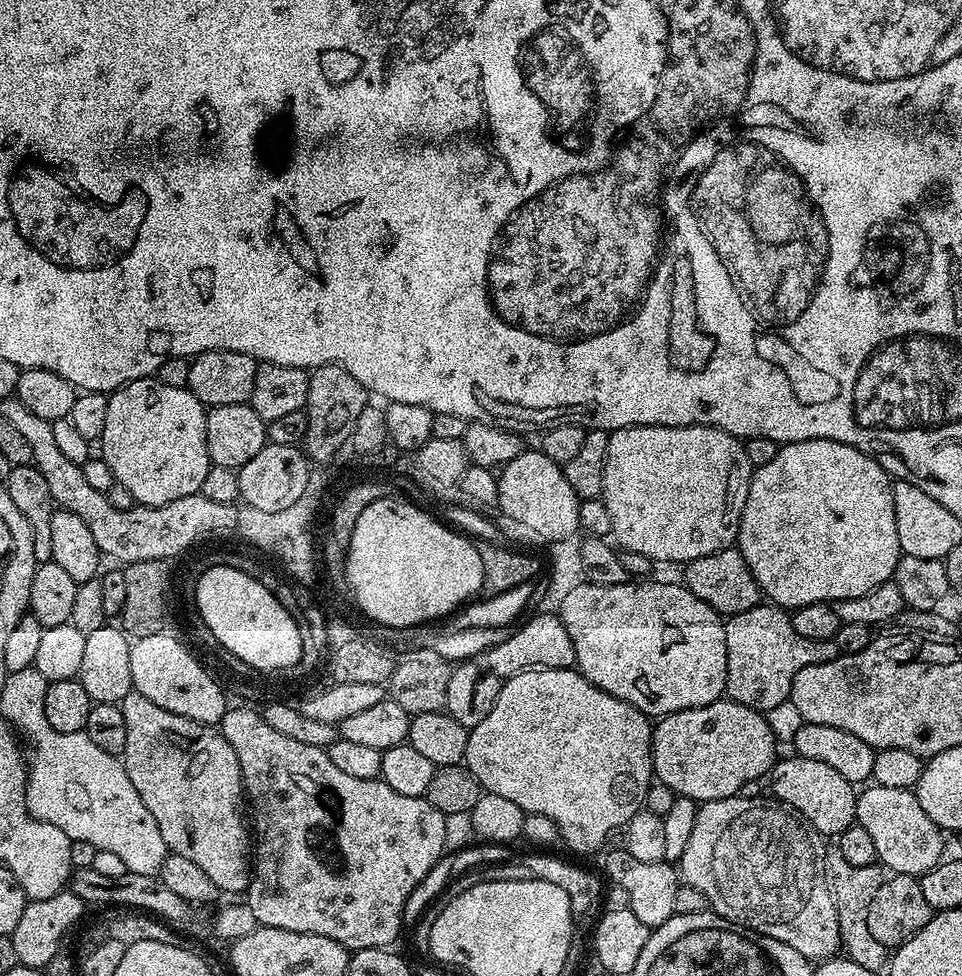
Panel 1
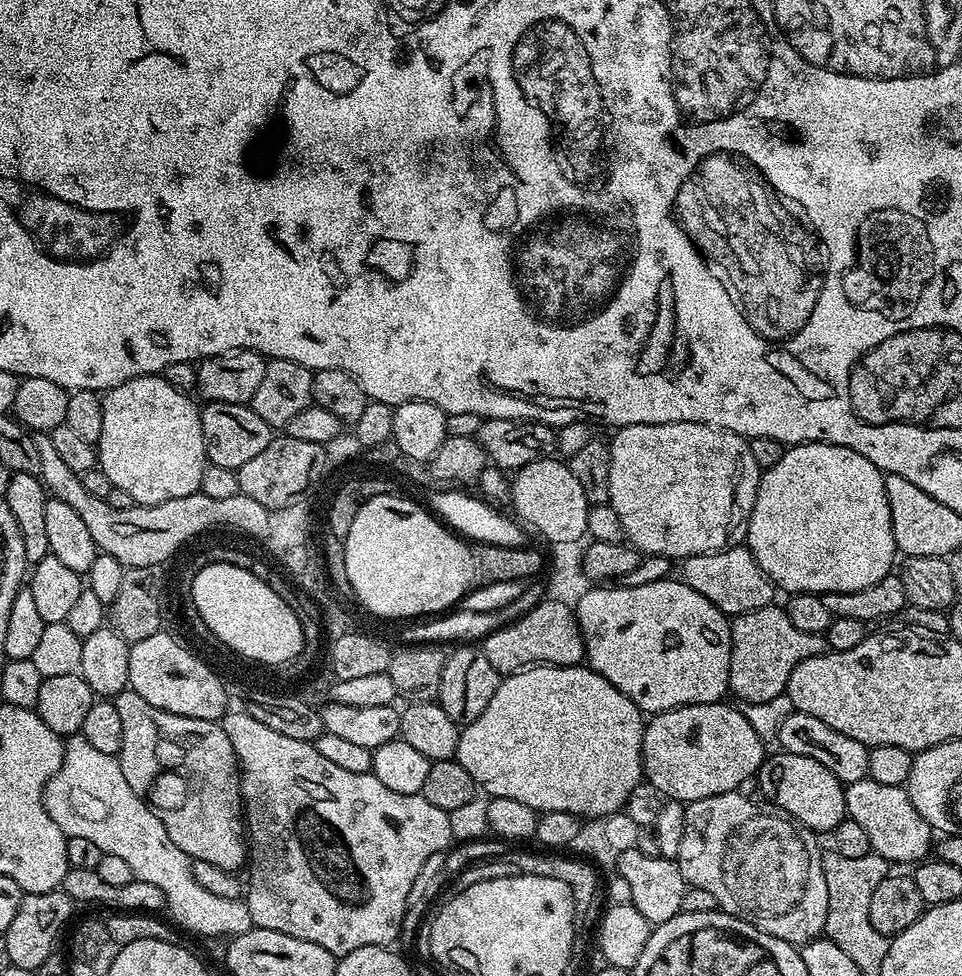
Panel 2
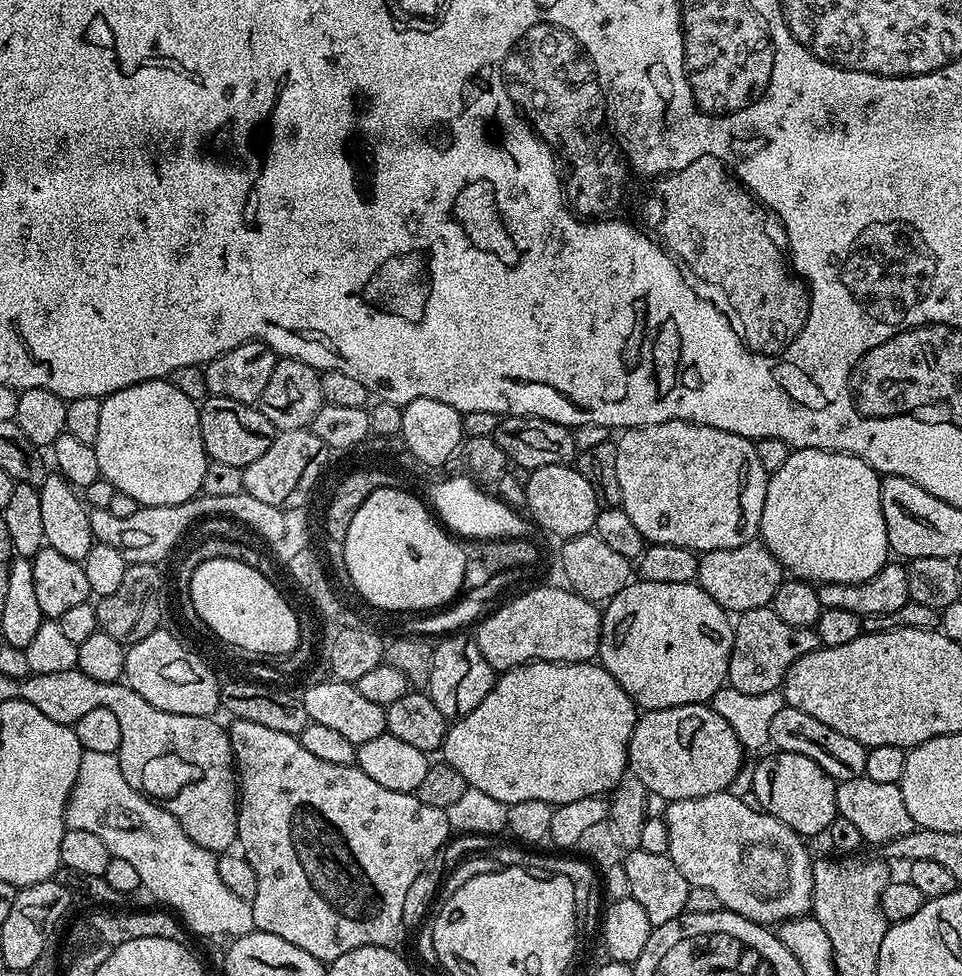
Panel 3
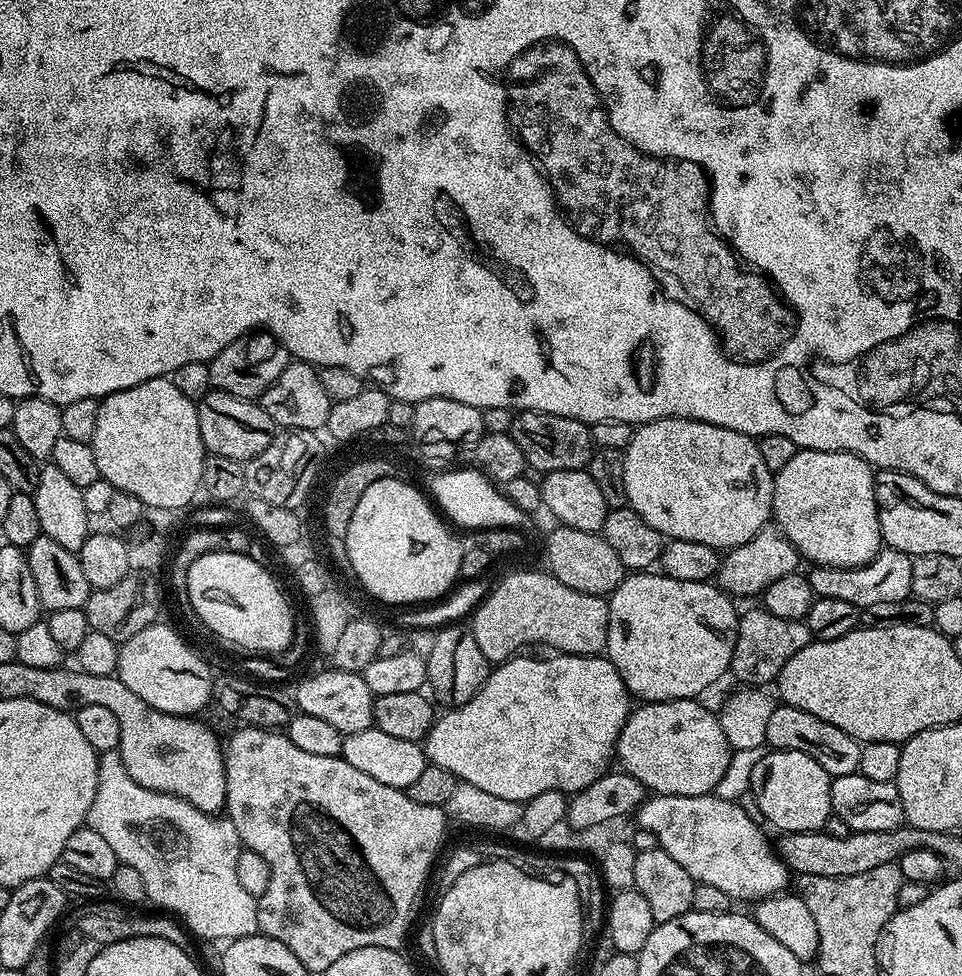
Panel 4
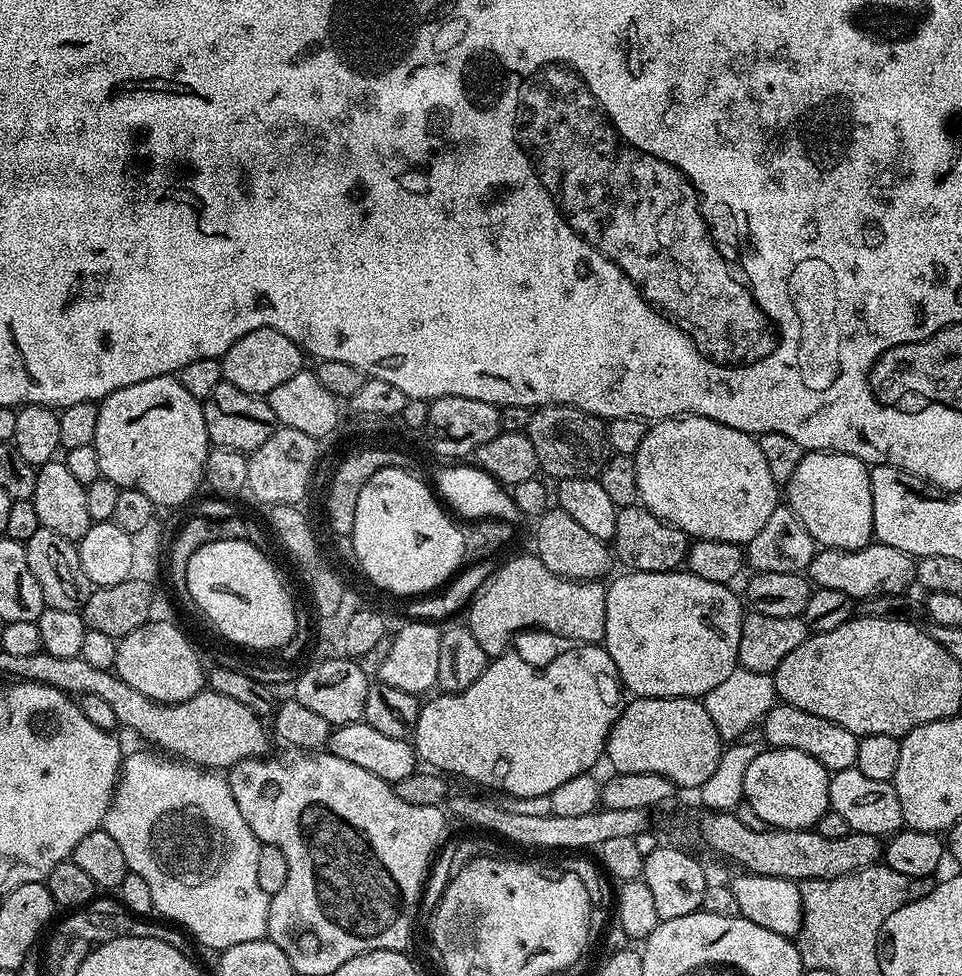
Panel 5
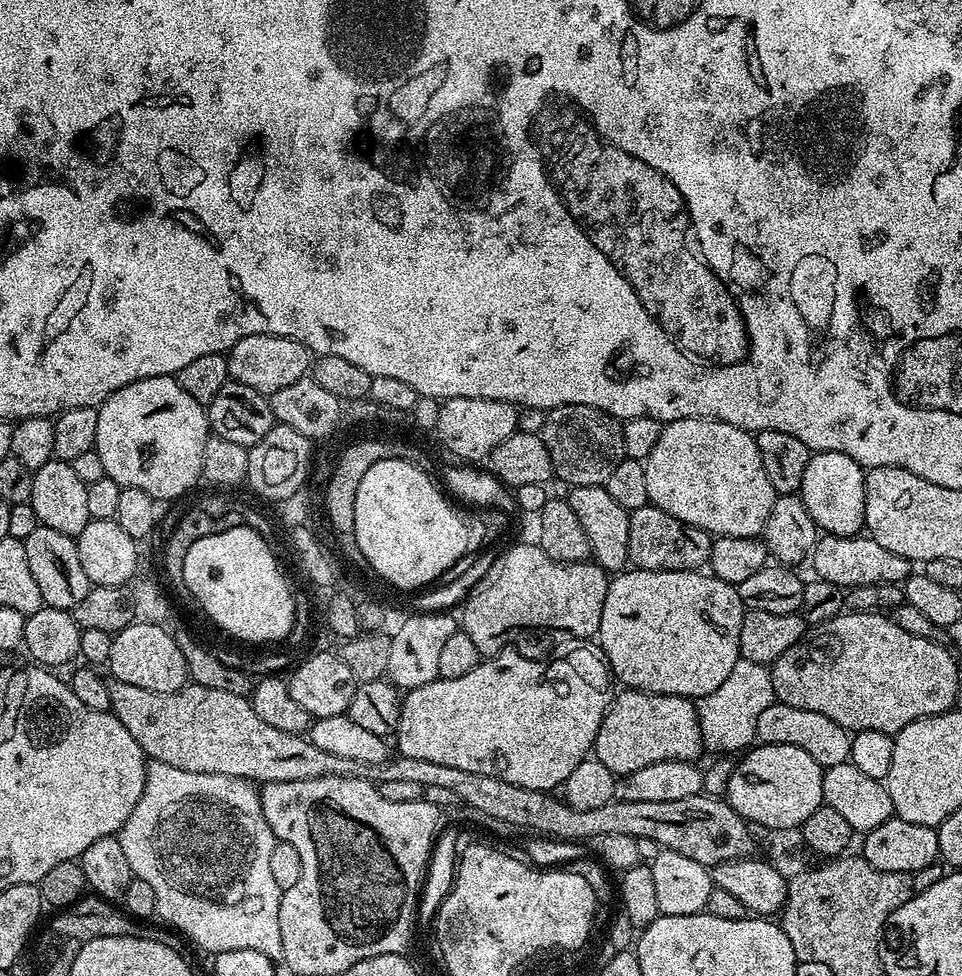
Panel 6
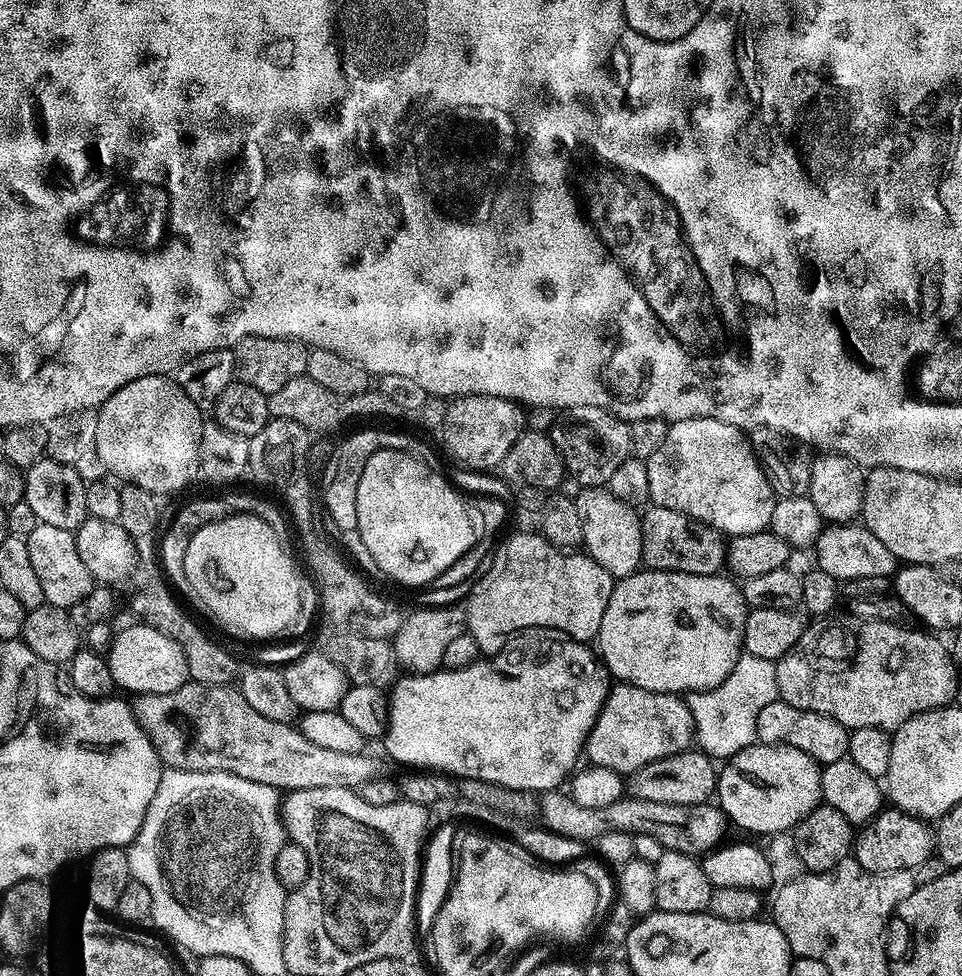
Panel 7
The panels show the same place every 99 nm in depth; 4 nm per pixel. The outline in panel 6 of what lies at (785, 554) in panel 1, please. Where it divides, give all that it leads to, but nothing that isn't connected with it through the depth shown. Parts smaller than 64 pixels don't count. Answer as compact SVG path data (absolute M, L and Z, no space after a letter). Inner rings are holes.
M813 452L810 466L802 478L798 493L800 500L810 510L817 529L830 536L855 536L864 528L866 514L865 469L854 458L837 452Z

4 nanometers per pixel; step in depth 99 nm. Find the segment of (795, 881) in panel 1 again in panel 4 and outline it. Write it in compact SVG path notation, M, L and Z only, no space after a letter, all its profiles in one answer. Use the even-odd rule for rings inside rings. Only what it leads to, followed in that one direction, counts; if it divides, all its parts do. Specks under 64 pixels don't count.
M652 794L634 813L635 822L639 827L650 830L656 843L674 862L686 869L686 874L694 878L697 884L718 886L733 901L749 900L755 902L768 896L778 896L785 891L790 877L790 869L780 859L773 841L764 837L764 832L752 821L753 813L747 812L737 801L724 801L715 794L707 796L661 796Z

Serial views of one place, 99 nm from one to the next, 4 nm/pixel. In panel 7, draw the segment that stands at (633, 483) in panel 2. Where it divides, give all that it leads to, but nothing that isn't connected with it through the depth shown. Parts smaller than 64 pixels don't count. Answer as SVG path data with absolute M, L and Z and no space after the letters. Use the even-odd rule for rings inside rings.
M714 418L677 420L669 427L666 442L650 454L648 469L650 501L655 507L678 510L678 514L686 514L692 520L723 532L728 538L762 532L771 525L778 493L768 481L745 429L718 422Z

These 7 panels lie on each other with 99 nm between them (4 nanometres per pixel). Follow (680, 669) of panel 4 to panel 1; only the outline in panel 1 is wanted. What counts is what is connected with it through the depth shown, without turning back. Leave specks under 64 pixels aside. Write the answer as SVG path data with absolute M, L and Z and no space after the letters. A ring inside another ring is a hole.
M583 582L575 587L566 600L562 602L558 615L560 621L566 626L566 634L570 634L570 642L574 642L576 651L576 668L596 688L600 688L606 694L610 694L619 700L625 700L632 704L639 712L643 712L649 718L669 716L682 710L701 708L707 704L721 699L726 692L726 630L724 620L720 613L715 612L702 598L698 598L683 583L676 584L648 584L652 582L627 582L620 585L600 585L591 582Z

